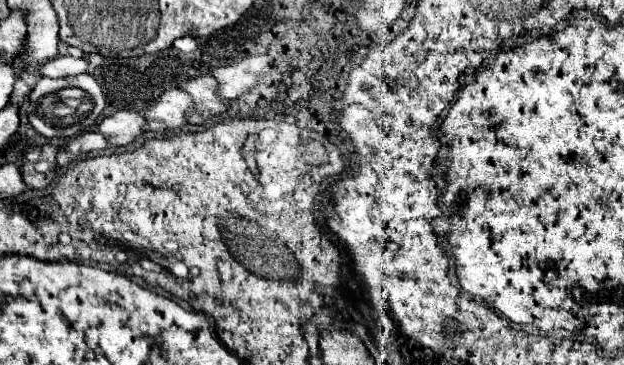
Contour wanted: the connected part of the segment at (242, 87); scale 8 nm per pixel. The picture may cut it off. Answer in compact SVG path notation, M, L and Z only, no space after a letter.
M249 56L241 62L215 68L211 74L215 76L215 80L219 80L219 94L225 96L225 100L235 100L251 86L255 86L259 74L267 64L271 64L267 56Z

